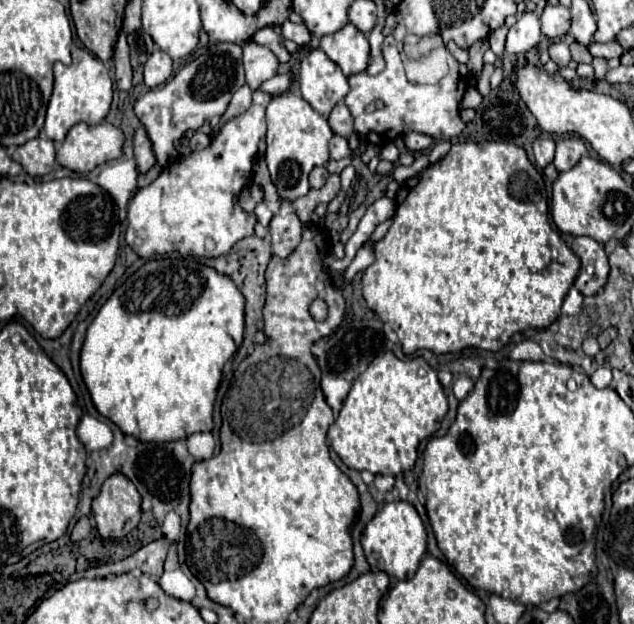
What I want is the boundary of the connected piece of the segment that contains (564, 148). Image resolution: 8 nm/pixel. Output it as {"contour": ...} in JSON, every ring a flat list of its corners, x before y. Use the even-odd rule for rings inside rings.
{"contour":[[563,138,557,142,557,152,553,164,557,166,559,172,571,170,583,156,587,154,587,146,581,138]]}

